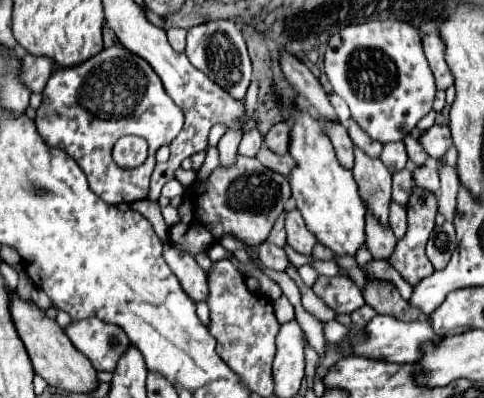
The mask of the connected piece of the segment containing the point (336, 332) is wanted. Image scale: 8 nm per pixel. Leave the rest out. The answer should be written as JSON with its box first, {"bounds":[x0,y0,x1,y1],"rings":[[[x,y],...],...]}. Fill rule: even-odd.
{"bounds":[323,319,349,343],"rings":[[[335,319],[327,321],[323,324],[324,338],[329,343],[340,341],[347,336],[349,329]]]}

